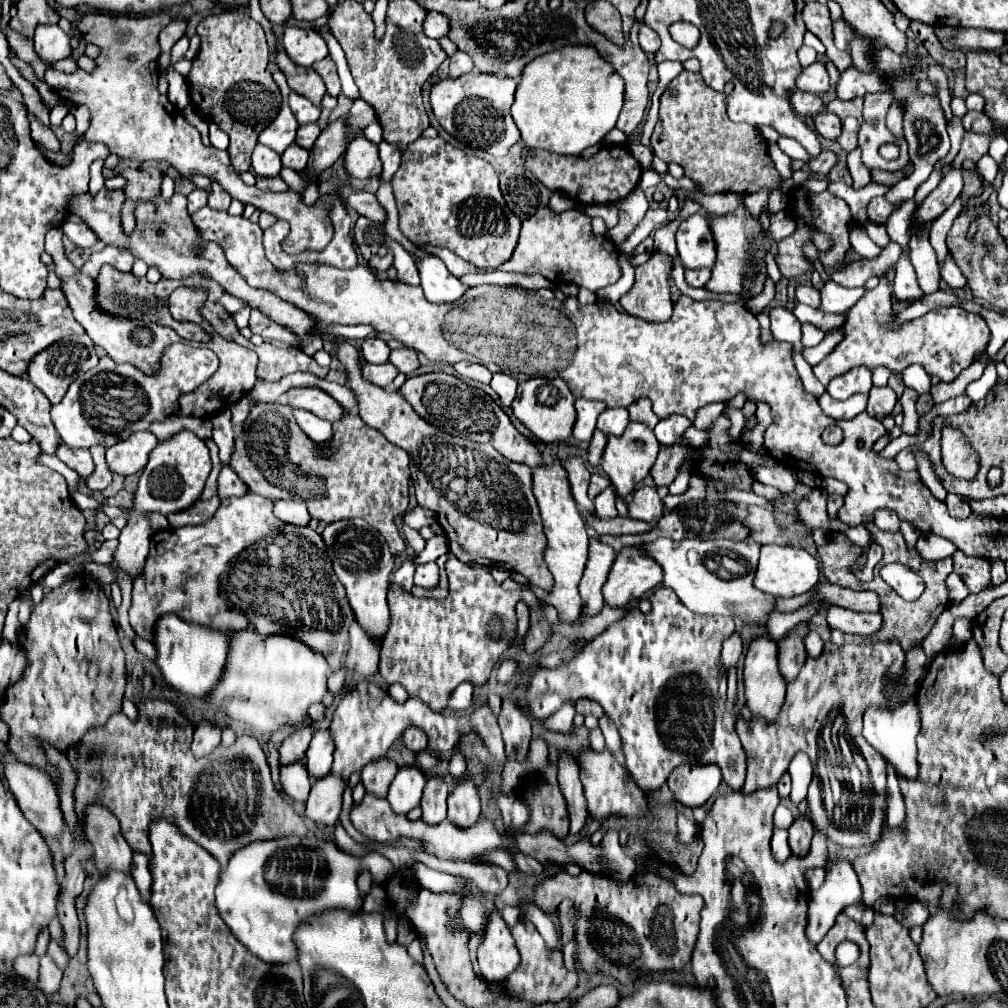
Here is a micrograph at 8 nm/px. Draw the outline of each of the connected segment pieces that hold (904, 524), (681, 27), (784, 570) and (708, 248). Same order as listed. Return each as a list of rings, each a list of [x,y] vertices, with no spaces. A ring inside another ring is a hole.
[[[901,521],[901,529],[899,531],[905,537],[905,541],[907,541],[909,547],[913,547],[917,543],[917,539],[921,537],[921,531],[911,521]]]
[[[676,22],[669,28],[672,38],[679,44],[694,48],[700,39],[700,31],[691,23]]]
[[[761,545],[759,567],[755,573],[755,587],[775,597],[795,597],[819,583],[819,561],[801,547],[793,545]]]
[[[695,213],[687,217],[677,229],[679,259],[689,269],[715,265],[715,241],[709,229],[709,217]]]

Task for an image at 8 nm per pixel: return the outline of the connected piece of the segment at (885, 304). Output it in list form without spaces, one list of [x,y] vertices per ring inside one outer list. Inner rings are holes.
[[[881,277],[879,285],[873,291],[865,293],[845,315],[845,339],[819,365],[813,367],[815,377],[823,385],[829,385],[833,377],[847,373],[857,365],[865,365],[871,369],[877,365],[887,365],[891,371],[903,371],[913,363],[923,365],[929,375],[937,375],[941,381],[953,381],[965,367],[973,363],[975,353],[985,351],[991,337],[987,323],[979,315],[967,313],[959,307],[953,307],[951,315],[947,309],[939,307],[903,325],[899,331],[887,331],[887,323],[895,319],[887,277]]]

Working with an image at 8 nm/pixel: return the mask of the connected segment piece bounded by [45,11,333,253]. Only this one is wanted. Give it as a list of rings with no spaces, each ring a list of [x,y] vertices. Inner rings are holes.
[[[165,11],[153,15],[105,15],[105,13],[85,13],[77,23],[83,39],[99,47],[99,55],[95,57],[95,69],[91,73],[77,71],[69,77],[45,77],[45,81],[59,93],[65,103],[71,105],[87,105],[93,121],[89,131],[83,135],[87,141],[99,141],[109,147],[111,153],[121,159],[149,161],[149,159],[165,159],[169,161],[181,175],[203,173],[211,179],[217,179],[223,189],[239,199],[243,205],[255,205],[261,211],[273,213],[279,219],[290,224],[290,234],[281,247],[287,253],[301,253],[305,249],[325,249],[325,245],[333,237],[333,227],[327,217],[327,203],[319,201],[319,205],[303,205],[299,193],[283,191],[283,193],[267,193],[257,187],[249,187],[241,181],[239,173],[235,173],[229,153],[219,151],[215,147],[205,147],[199,131],[189,125],[179,113],[175,105],[167,101],[165,95],[157,89],[157,57],[159,49],[159,33],[171,21]],[[127,55],[137,55],[135,65],[129,63]]]

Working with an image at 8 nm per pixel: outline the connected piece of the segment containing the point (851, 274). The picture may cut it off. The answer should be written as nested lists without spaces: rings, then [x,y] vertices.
[[[889,243],[883,253],[879,253],[879,257],[867,261],[867,259],[851,259],[847,263],[843,263],[841,269],[833,271],[831,273],[831,279],[839,285],[859,285],[863,287],[863,283],[869,279],[869,277],[875,277],[875,275],[883,275],[889,271],[891,265],[897,263],[901,255],[901,247],[897,243]]]

